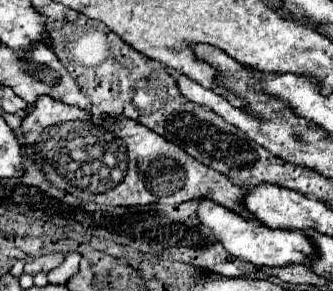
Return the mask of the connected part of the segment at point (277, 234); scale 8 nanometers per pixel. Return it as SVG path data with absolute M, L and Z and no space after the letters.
M198 201L198 221L202 221L216 237L222 241L224 249L240 257L244 261L250 261L260 267L288 267L288 265L310 265L316 259L316 251L312 241L306 237L304 231L288 231L288 229L270 229L262 225L258 219L246 221L242 215L214 203L214 201Z

